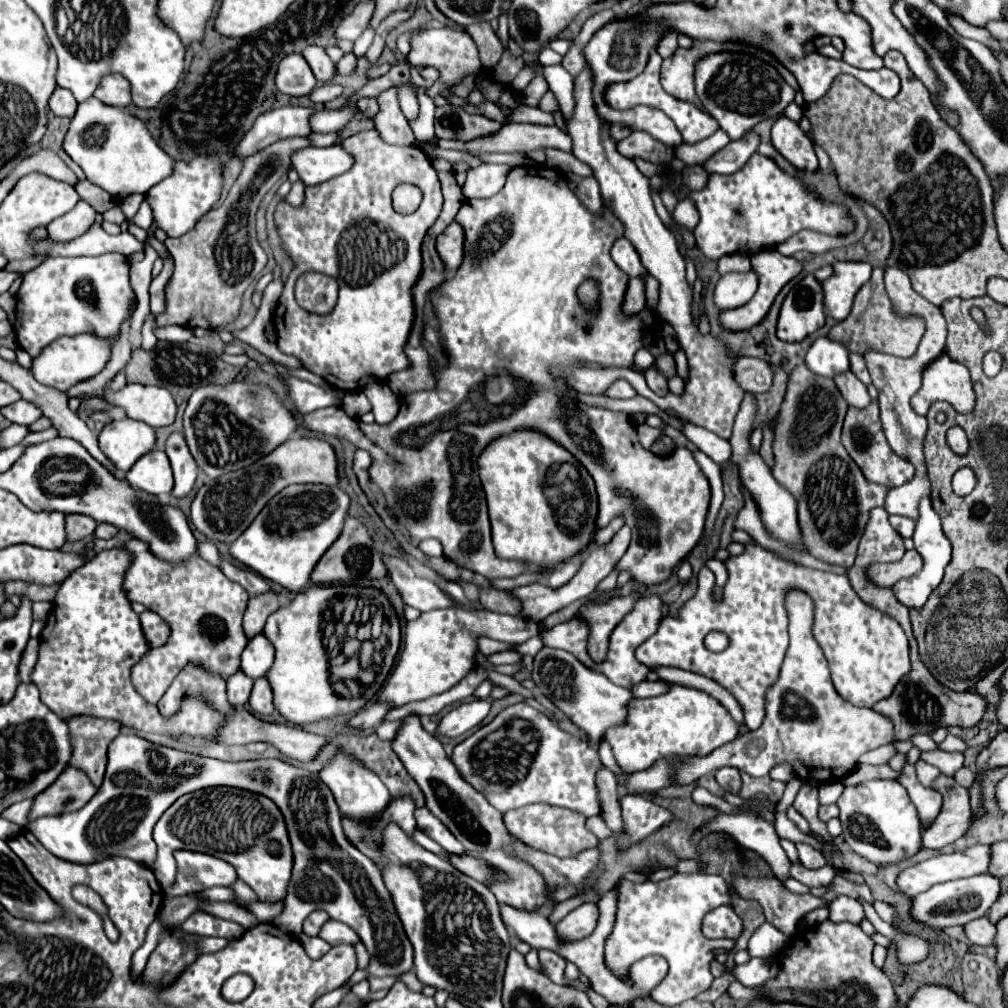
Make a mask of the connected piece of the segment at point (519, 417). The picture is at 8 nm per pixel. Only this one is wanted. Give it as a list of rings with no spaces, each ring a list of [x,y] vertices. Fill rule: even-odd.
[[[517,166],[507,174],[507,182],[501,188],[501,192],[497,192],[491,198],[481,198],[481,200],[465,200],[459,214],[457,214],[457,222],[463,224],[465,228],[465,260],[461,264],[461,268],[457,270],[455,278],[443,282],[433,294],[431,294],[431,302],[433,308],[439,316],[439,326],[441,326],[441,334],[445,338],[445,350],[449,354],[449,366],[447,370],[437,368],[435,376],[437,376],[437,388],[429,390],[429,392],[417,392],[417,394],[409,394],[401,400],[401,410],[397,414],[397,418],[387,424],[387,426],[379,426],[379,424],[351,424],[351,418],[343,412],[343,408],[325,408],[325,410],[317,410],[305,416],[305,426],[313,432],[321,432],[327,436],[337,436],[341,440],[349,440],[351,444],[367,450],[373,456],[373,466],[371,466],[371,480],[381,488],[385,500],[387,500],[387,508],[391,508],[397,514],[397,524],[403,526],[399,528],[403,534],[409,534],[415,540],[425,540],[425,538],[437,538],[443,544],[443,552],[445,558],[453,560],[459,568],[467,568],[471,572],[477,572],[485,578],[515,578],[519,574],[523,574],[527,570],[527,564],[507,564],[503,558],[499,558],[495,554],[493,542],[491,542],[491,528],[489,528],[489,516],[487,516],[487,502],[485,502],[485,492],[481,490],[481,482],[479,482],[479,474],[477,474],[477,456],[483,452],[483,448],[495,440],[501,434],[509,434],[513,430],[521,430],[521,428],[533,428],[539,432],[545,432],[549,438],[557,440],[563,448],[567,448],[569,452],[575,454],[575,458],[591,472],[593,480],[595,480],[595,488],[597,488],[597,496],[599,496],[599,512],[597,512],[597,522],[595,522],[595,530],[605,528],[617,514],[625,516],[627,526],[631,526],[633,530],[633,538],[631,538],[631,546],[629,550],[623,554],[623,560],[617,564],[619,572],[629,572],[631,578],[641,584],[641,586],[655,586],[665,582],[673,568],[699,544],[701,536],[703,536],[703,524],[705,524],[705,516],[707,516],[707,508],[709,508],[709,500],[711,500],[711,488],[709,488],[709,480],[703,474],[703,470],[699,468],[697,460],[693,458],[691,450],[687,448],[675,448],[671,456],[661,458],[653,452],[647,452],[639,440],[637,440],[637,432],[631,424],[631,416],[625,412],[611,412],[611,410],[599,410],[599,408],[591,408],[591,406],[581,406],[577,400],[573,400],[571,396],[563,396],[567,394],[567,386],[561,380],[555,380],[547,368],[551,364],[565,364],[565,366],[577,366],[577,362],[597,362],[603,366],[619,366],[619,368],[631,368],[633,364],[633,356],[639,348],[643,348],[643,336],[649,330],[647,320],[643,314],[625,314],[623,312],[623,298],[625,298],[625,290],[629,284],[629,276],[613,262],[609,250],[613,246],[615,240],[623,238],[623,224],[621,220],[617,220],[617,216],[603,206],[603,214],[593,214],[589,212],[581,200],[569,190],[567,184],[567,176],[559,174],[555,170],[540,170],[546,169],[541,167]],[[585,280],[593,280],[599,288],[599,300],[597,306],[599,310],[591,316],[591,320],[587,320],[587,314],[591,312],[589,308],[585,308],[581,304],[581,300],[577,298],[577,288],[585,282]]]

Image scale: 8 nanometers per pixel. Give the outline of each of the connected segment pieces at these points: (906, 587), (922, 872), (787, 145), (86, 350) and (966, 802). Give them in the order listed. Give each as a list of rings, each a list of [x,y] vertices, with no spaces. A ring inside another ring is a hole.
[[[921,498],[921,500],[919,500],[919,518],[917,518],[916,523],[912,539],[915,550],[917,550],[923,558],[923,568],[921,568],[917,574],[899,580],[899,582],[893,586],[895,598],[897,598],[903,606],[907,606],[909,610],[921,610],[921,608],[925,606],[925,602],[927,602],[927,598],[931,596],[931,592],[941,584],[943,574],[945,574],[945,568],[947,568],[949,562],[951,562],[951,542],[949,542],[947,536],[943,534],[943,530],[941,530],[941,520],[939,520],[937,512],[933,510],[929,498]]]
[[[971,846],[953,854],[939,854],[917,866],[903,870],[897,878],[899,888],[907,896],[917,896],[935,884],[967,878],[987,872],[991,862],[991,846]]]
[[[781,116],[771,130],[773,146],[779,150],[783,158],[787,158],[795,168],[815,172],[819,168],[811,138],[799,128],[797,122]]]
[[[63,336],[57,338],[55,342],[51,342],[41,356],[37,356],[37,360],[33,360],[31,372],[35,374],[35,380],[43,386],[67,392],[69,388],[73,388],[75,384],[93,378],[95,374],[99,374],[105,366],[105,362],[109,360],[109,352],[111,352],[111,342],[105,340],[97,340],[97,336]]]
[[[939,774],[931,786],[943,796],[943,808],[933,826],[923,832],[923,846],[941,850],[961,838],[971,824],[971,806],[968,789],[945,774]]]

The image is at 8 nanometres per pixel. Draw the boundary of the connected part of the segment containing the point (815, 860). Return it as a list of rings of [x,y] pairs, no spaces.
[[[799,842],[797,850],[799,850],[799,860],[801,860],[803,866],[807,866],[807,868],[821,868],[823,866],[825,858],[823,858],[823,854],[817,848]]]

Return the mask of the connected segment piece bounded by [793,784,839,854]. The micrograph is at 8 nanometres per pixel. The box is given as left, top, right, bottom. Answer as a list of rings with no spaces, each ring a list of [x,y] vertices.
[[[803,786],[801,790],[799,790],[799,794],[797,794],[797,798],[795,798],[795,802],[793,802],[793,808],[809,822],[809,826],[811,826],[811,830],[817,834],[817,836],[821,836],[837,854],[839,854],[839,846],[835,844],[835,838],[827,832],[827,826],[825,826],[825,822],[821,822],[819,820],[819,816],[817,816],[817,808],[819,808],[819,800],[817,800],[817,788],[813,788],[813,786]]]

